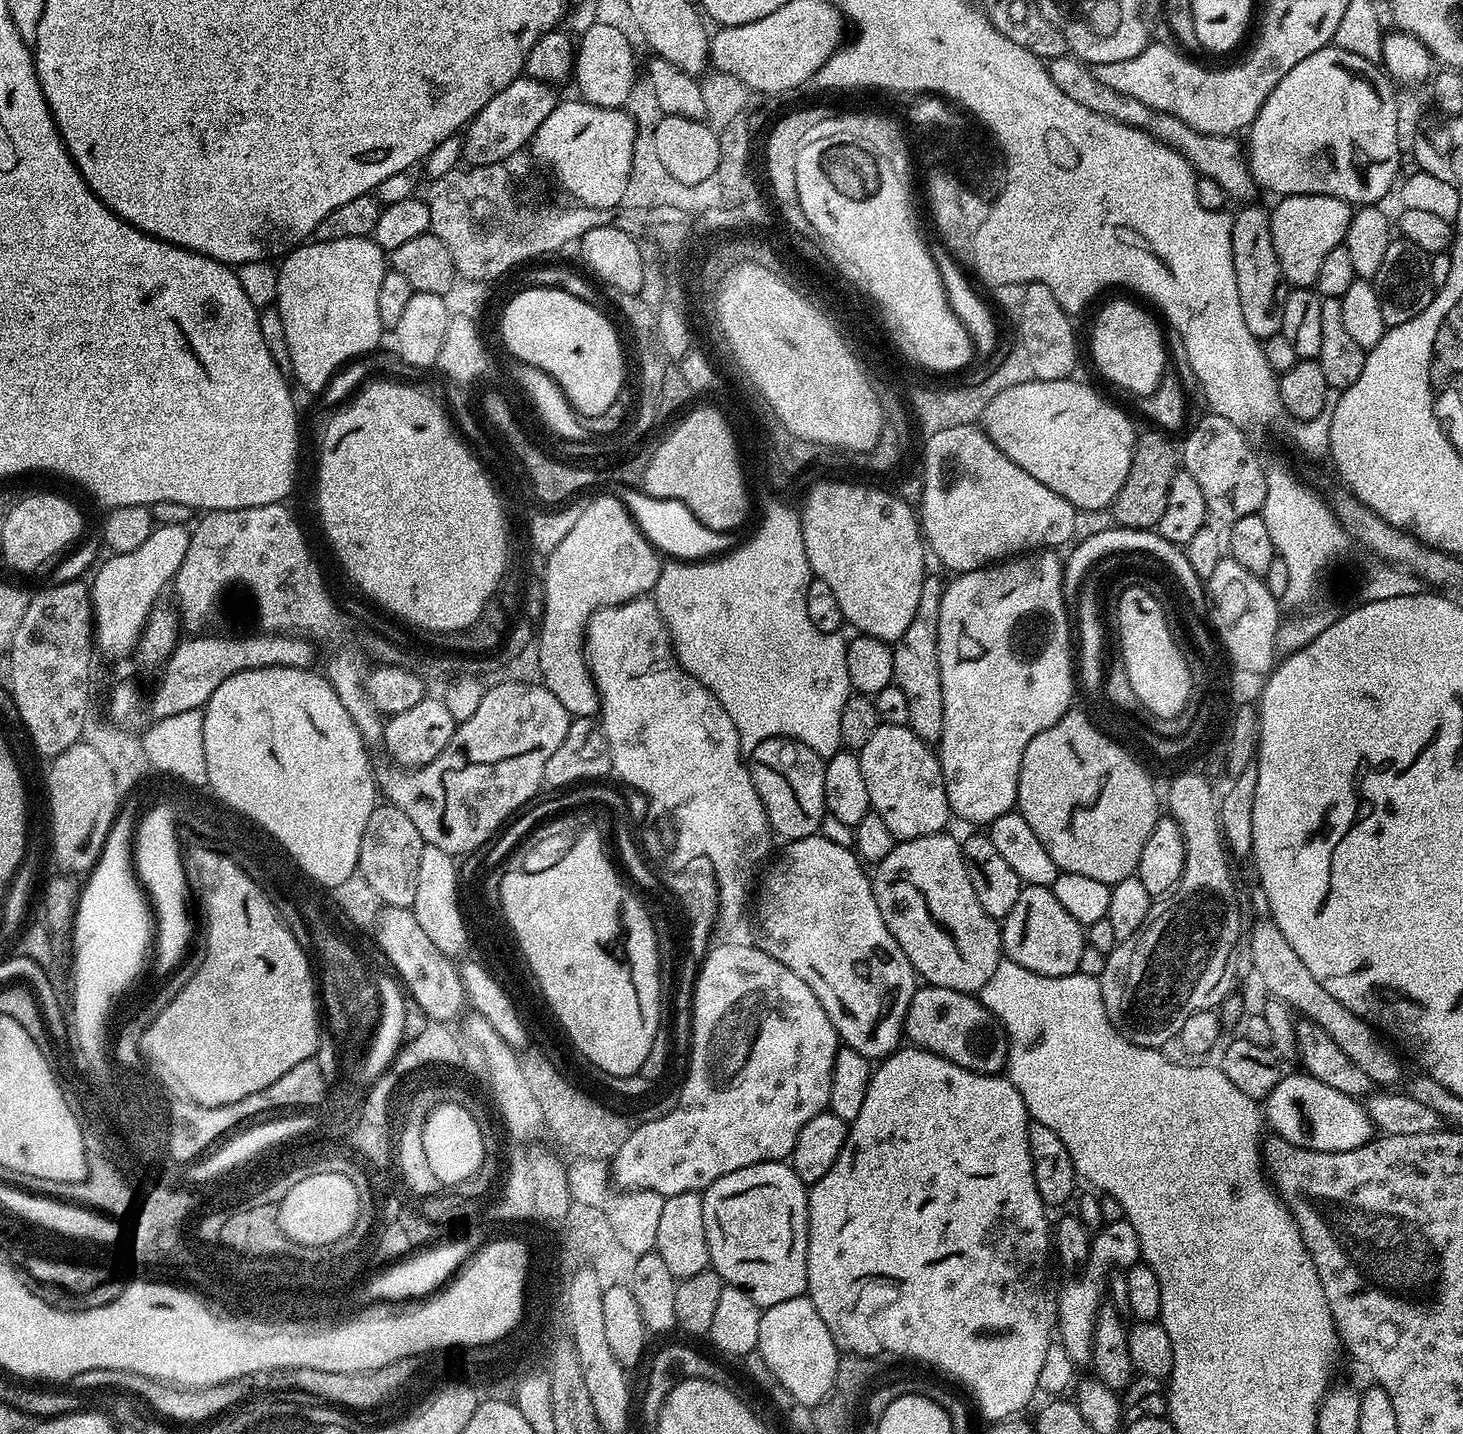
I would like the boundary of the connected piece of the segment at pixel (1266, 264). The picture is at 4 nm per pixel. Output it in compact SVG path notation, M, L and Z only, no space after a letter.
M1256 202L1249 203L1232 217L1232 261L1234 262L1234 282L1238 282L1238 303L1242 306L1242 319L1246 321L1246 330L1263 342L1271 336L1280 335L1282 326L1282 310L1284 300L1290 288L1282 274L1282 266L1278 262L1278 254L1274 254L1274 238L1270 234L1270 212L1266 207L1259 208Z

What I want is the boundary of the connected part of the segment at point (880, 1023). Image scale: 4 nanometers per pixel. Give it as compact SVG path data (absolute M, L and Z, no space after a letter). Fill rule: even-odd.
M821 834L790 840L783 846L784 853L771 861L772 869L768 873L763 873L760 905L756 908L759 947L782 962L782 966L794 970L814 990L814 998L822 1002L826 1018L830 1018L837 1036L847 1047L869 1058L889 1056L901 1047L904 1019L910 998L917 990L918 977L902 946L898 946L894 934L882 922L865 865L851 847L838 845Z

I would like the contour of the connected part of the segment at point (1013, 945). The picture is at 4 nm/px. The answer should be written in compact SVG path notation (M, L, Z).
M1029 884L1021 887L1018 902L1014 902L1014 906L1010 906L1010 914L1002 918L1000 943L1003 955L1018 962L1018 966L1026 966L1026 970L1034 970L1043 976L1069 976L1080 967L1082 950L1086 946L1086 932L1078 921L1070 918L1070 913L1062 907L1062 902L1054 898L1051 888Z

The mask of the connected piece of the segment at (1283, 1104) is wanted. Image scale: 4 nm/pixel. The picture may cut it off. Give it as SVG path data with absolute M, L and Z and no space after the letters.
M1307 1074L1300 1076L1281 1075L1278 1086L1269 1094L1266 1101L1266 1124L1272 1127L1271 1131L1286 1142L1299 1148L1313 1148L1319 1152L1345 1152L1361 1148L1374 1136L1374 1125L1368 1116L1368 1109L1357 1097L1347 1096L1334 1086L1326 1086L1326 1082L1318 1082L1318 1078Z

